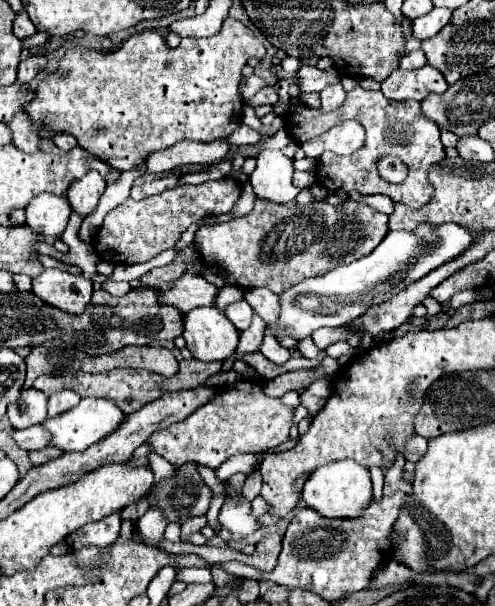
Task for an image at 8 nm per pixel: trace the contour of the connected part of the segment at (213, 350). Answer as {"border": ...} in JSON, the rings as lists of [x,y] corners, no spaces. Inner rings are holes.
{"border":[[[215,305],[197,307],[185,315],[183,339],[195,359],[223,361],[239,343],[239,331]]]}

